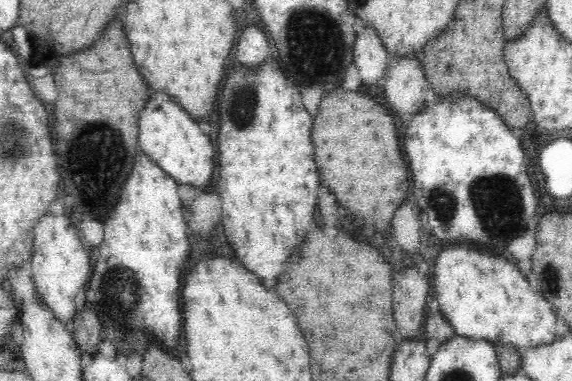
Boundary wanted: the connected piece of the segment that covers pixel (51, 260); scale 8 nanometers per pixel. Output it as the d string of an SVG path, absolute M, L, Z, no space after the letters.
M51 214L42 215L34 226L33 256L29 264L30 277L36 287L40 301L48 307L56 318L70 328L78 310L75 308L75 296L88 282L89 256L83 250L78 230L69 222L69 218L55 218Z

